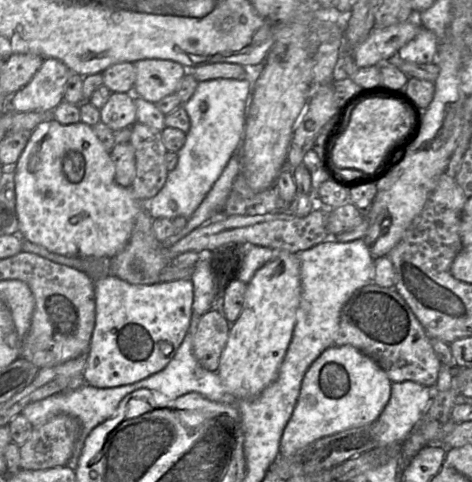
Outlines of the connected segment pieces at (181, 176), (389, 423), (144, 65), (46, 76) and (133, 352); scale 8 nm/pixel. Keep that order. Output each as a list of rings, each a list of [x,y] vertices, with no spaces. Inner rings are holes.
[[[215,79],[199,82],[191,99],[182,105],[190,119],[190,130],[186,134],[183,147],[177,152],[178,163],[168,172],[162,189],[147,203],[142,203],[153,219],[177,216],[187,220],[200,206],[208,192],[217,181],[230,158],[237,153],[246,126],[246,99],[249,94],[249,81],[234,79]]]
[[[413,381],[392,382],[390,399],[379,418],[373,422],[378,447],[395,447],[402,444],[414,425],[423,417],[433,397],[434,388]]]
[[[145,59],[133,64],[136,80],[132,93],[153,104],[174,94],[187,71],[171,60]]]
[[[44,59],[32,79],[7,99],[7,109],[51,113],[63,101],[65,85],[71,74],[59,59]]]
[[[116,276],[94,280],[95,326],[82,373],[85,383],[98,388],[136,383],[163,370],[182,343],[192,317],[194,300],[190,279],[134,285]],[[170,342],[173,352],[164,355],[160,345]]]

